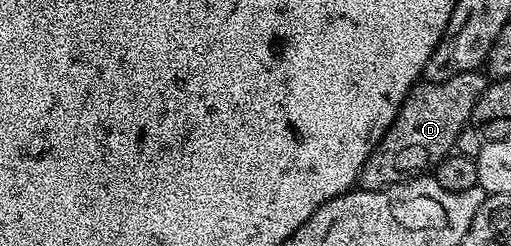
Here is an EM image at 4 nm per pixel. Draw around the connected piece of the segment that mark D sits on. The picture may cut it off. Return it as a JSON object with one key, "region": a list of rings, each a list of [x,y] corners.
{"region":[[[480,70],[454,74],[454,78],[446,82],[417,82],[408,91],[394,122],[376,143],[370,158],[366,158],[360,171],[359,187],[363,191],[373,192],[431,173],[455,149],[458,134],[469,127],[474,102],[482,98],[482,90],[486,90],[489,83],[489,77]]]}

